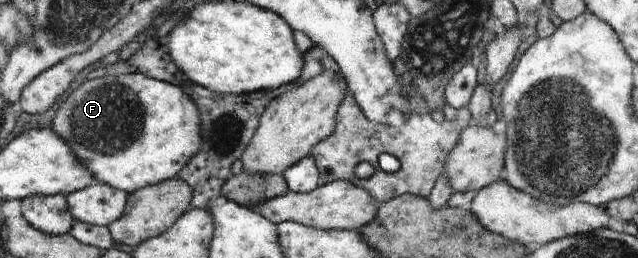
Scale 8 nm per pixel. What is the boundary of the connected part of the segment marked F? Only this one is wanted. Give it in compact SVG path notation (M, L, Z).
M130 73L94 78L73 90L62 101L53 130L90 168L96 183L132 194L174 179L201 151L200 113L177 85Z

